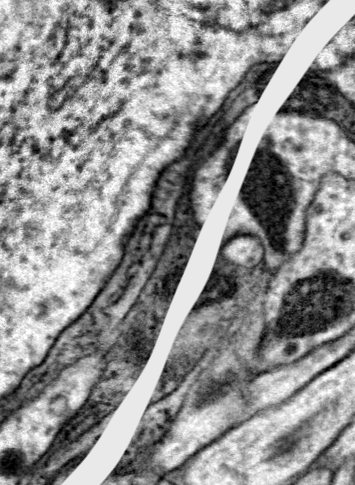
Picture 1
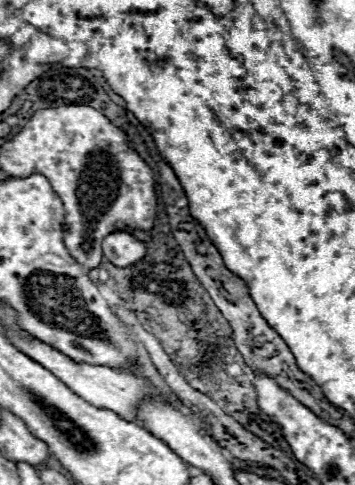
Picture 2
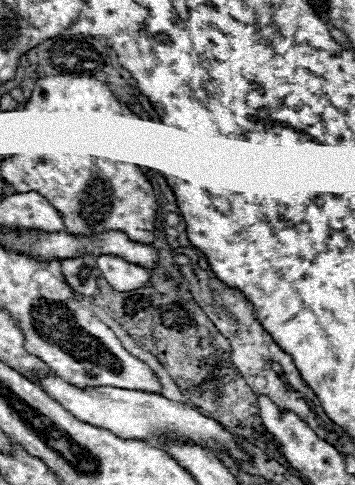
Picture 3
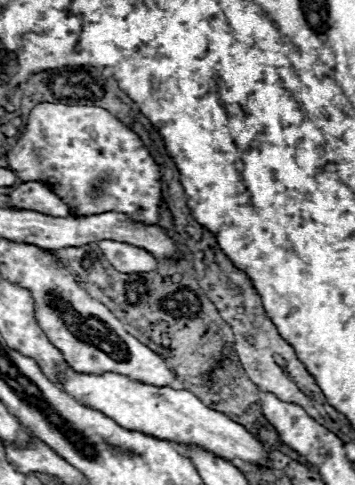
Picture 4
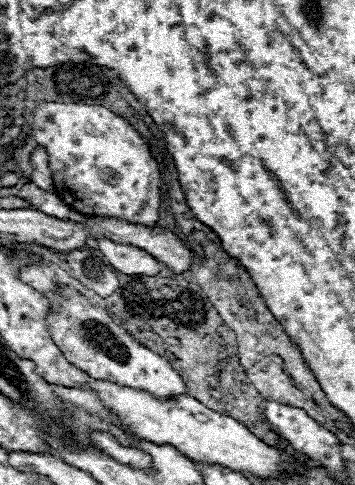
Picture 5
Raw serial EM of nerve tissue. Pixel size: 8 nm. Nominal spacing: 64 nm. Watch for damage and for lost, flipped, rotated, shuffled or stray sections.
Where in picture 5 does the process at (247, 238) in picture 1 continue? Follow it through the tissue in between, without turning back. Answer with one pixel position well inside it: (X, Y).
(130, 260)

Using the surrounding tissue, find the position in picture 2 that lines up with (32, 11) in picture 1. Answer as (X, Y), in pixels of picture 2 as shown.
(318, 13)

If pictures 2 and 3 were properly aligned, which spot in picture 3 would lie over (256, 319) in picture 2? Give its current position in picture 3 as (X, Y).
(255, 330)

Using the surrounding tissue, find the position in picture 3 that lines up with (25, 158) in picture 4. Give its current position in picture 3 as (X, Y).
(23, 170)

